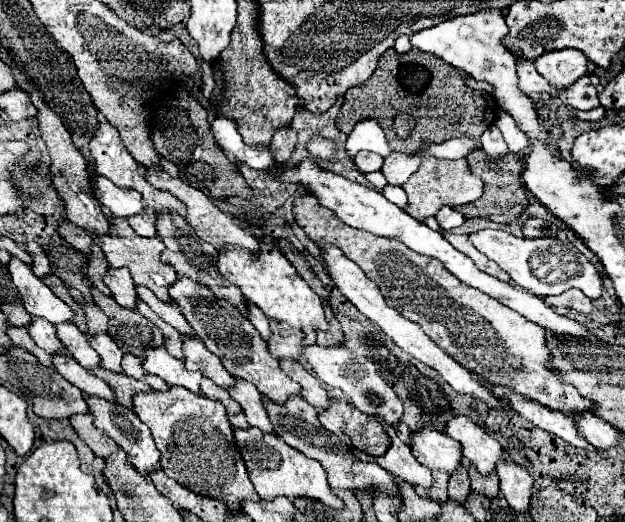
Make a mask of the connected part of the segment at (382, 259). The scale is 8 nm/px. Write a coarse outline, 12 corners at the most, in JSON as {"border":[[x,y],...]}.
{"border":[[308,194],[296,224],[338,246],[474,376],[566,416],[544,328]]}

